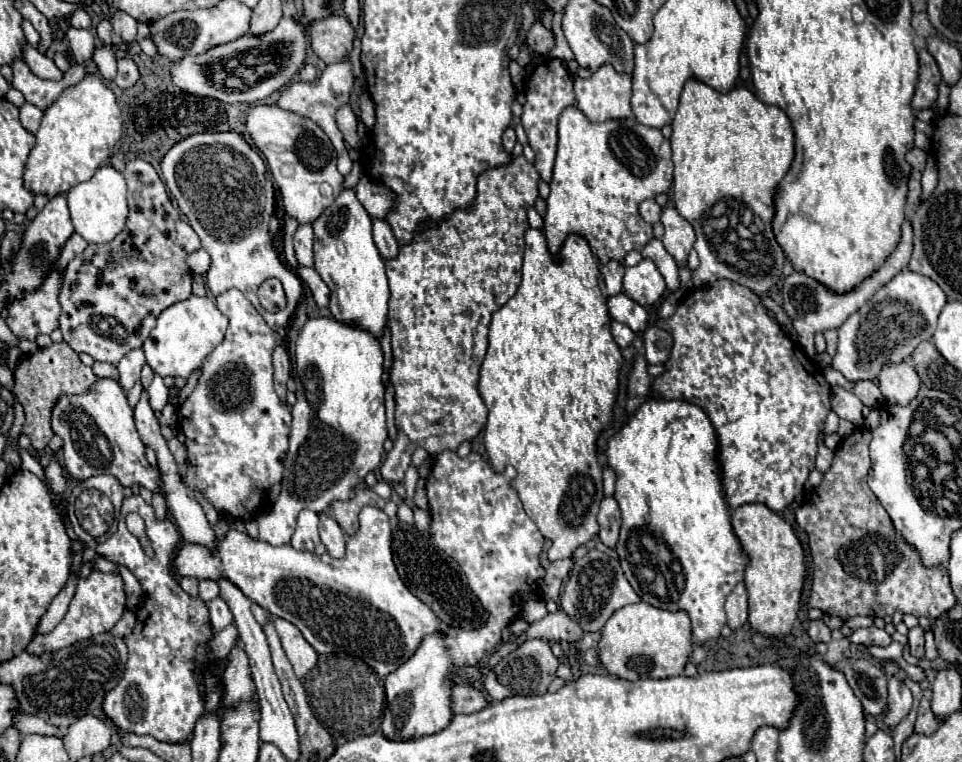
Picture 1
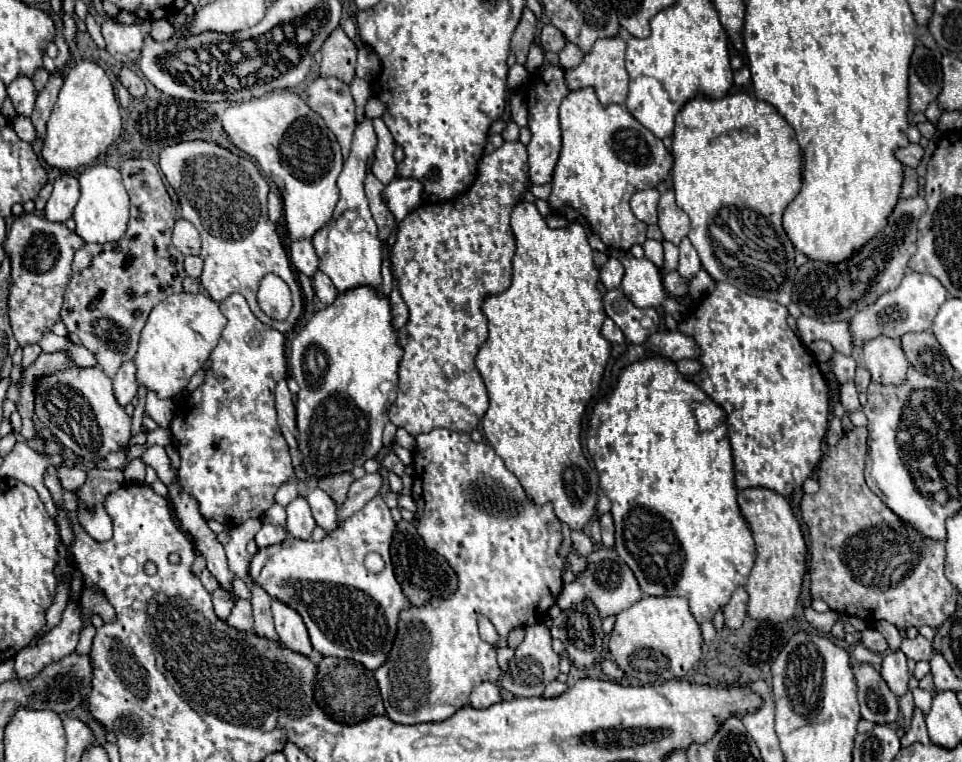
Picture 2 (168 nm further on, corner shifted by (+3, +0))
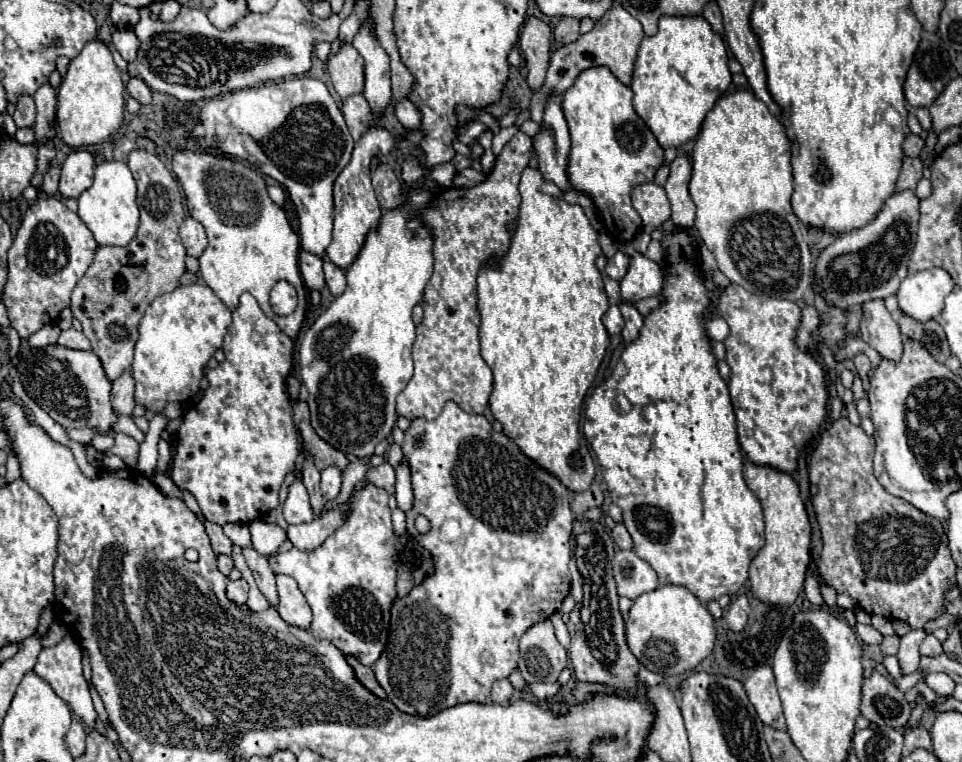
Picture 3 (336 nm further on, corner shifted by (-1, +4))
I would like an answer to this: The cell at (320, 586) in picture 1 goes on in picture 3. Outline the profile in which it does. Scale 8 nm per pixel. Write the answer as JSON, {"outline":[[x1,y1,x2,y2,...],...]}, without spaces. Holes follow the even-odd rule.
{"outline":[[360,482,348,502,352,508,348,520,316,550,300,552,290,548,268,560,276,576,286,574,298,582,312,608,312,636,328,640,344,654,358,658,364,666,372,666,386,646,390,608,396,600,396,566,392,558,396,534,386,490,374,484,362,488]]}

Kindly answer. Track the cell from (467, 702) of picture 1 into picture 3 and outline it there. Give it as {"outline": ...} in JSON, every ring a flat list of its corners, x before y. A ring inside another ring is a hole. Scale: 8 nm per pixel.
{"outline":[[500,678,500,680,496,680,496,682,492,684,490,696,492,696,492,702,496,702,496,704,508,704,512,692,514,692,514,688,512,688,512,684,508,682,508,678]]}

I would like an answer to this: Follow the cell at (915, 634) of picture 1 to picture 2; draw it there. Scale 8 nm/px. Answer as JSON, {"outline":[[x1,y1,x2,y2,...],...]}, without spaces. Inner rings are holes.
{"outline":[[918,636,918,638,914,638,914,640,904,638,900,648,904,650,904,654,906,654,910,660,916,660,916,662,918,662,918,660,930,660,932,654,934,654,932,644,930,644,924,636]]}

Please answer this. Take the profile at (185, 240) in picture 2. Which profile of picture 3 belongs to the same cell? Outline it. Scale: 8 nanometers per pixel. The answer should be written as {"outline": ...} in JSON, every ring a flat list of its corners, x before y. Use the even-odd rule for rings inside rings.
{"outline":[[186,218,180,226,180,238,190,256,200,256,206,250,206,232,200,222,194,218]]}

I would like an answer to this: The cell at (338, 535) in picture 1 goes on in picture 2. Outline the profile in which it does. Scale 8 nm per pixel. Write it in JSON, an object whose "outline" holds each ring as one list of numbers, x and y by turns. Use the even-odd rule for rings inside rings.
{"outline":[[314,488,308,494,308,504,312,508,312,516,318,526,322,526,326,532,336,528,336,504,334,500,320,488]]}

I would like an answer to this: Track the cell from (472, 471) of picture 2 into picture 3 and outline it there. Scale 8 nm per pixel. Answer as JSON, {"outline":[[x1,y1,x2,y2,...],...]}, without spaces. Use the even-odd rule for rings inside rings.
{"outline":[[448,402,440,416,432,422,424,418,412,420,410,428,404,434,402,452,410,462,412,470,412,488,414,488,414,508,406,512,408,516,408,532,426,548,432,552,436,562,436,574,426,578,420,586,416,586,408,596,398,598,392,604,392,622,390,622,390,636,386,650,382,656,374,662,372,670,376,674,376,680,386,690,388,700,406,714,412,716,434,716,444,708,462,704,462,702,490,702,490,686,498,678,506,678,516,666,518,666,518,640,520,636,536,622,542,622,550,618,562,604,564,596,570,592,570,536,572,536,572,522,574,516,570,512,570,492,546,470,536,466,530,458,522,456,518,446,504,434,494,432,492,424,484,416,474,416,462,412,454,402],[418,516,426,516,430,520,430,530,426,534,420,534,414,526,414,520]]}

